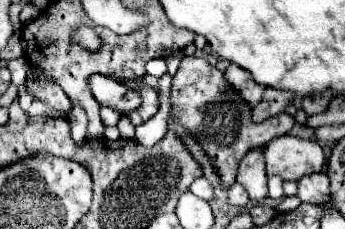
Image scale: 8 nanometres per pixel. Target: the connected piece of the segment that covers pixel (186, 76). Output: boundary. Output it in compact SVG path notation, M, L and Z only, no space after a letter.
M183 57L177 73L171 81L171 99L173 99L173 117L185 129L189 129L205 147L207 155L213 159L219 175L223 179L221 187L229 189L235 183L237 165L243 155L253 147L263 147L271 139L287 135L295 119L287 113L279 113L259 125L251 121L251 107L241 101L237 91L229 87L223 73L211 67L205 59Z

